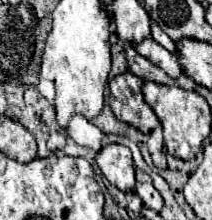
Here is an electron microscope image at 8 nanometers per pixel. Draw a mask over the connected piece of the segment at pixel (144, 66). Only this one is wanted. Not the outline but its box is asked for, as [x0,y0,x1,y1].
[125,44,175,86]

